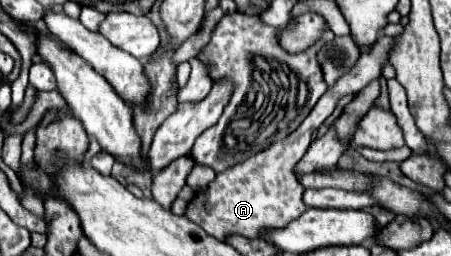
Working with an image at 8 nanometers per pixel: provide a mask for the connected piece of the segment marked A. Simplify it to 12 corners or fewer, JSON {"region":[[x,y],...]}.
{"region":[[380,36],[284,140],[218,174],[186,216],[218,240],[306,210],[292,172],[340,96],[382,74]]}

